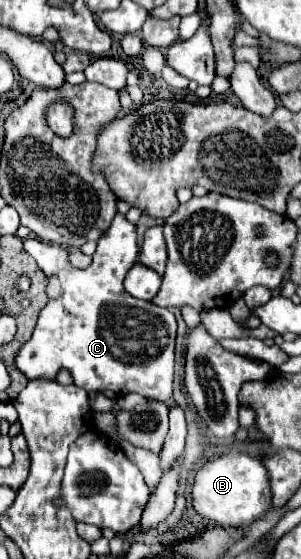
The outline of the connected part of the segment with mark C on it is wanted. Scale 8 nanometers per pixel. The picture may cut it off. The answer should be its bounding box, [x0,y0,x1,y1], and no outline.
[17,213,177,401]

